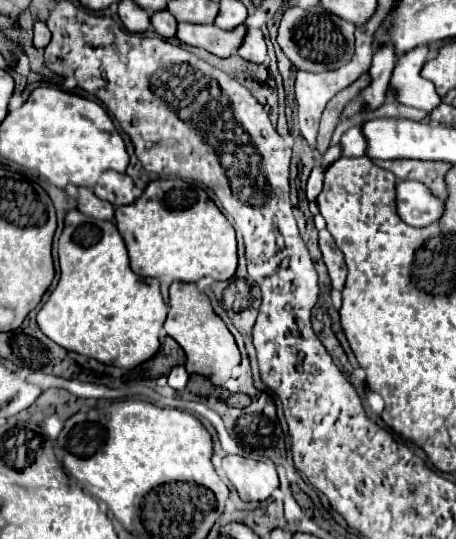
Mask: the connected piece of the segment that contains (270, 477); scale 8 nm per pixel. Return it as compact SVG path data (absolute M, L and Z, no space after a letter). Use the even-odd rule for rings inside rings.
M225 456L221 468L245 502L267 500L271 492L279 486L275 468L265 462L243 456Z

